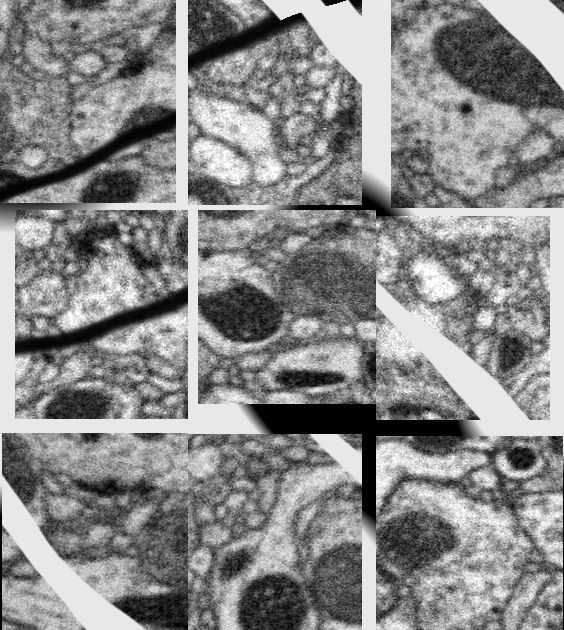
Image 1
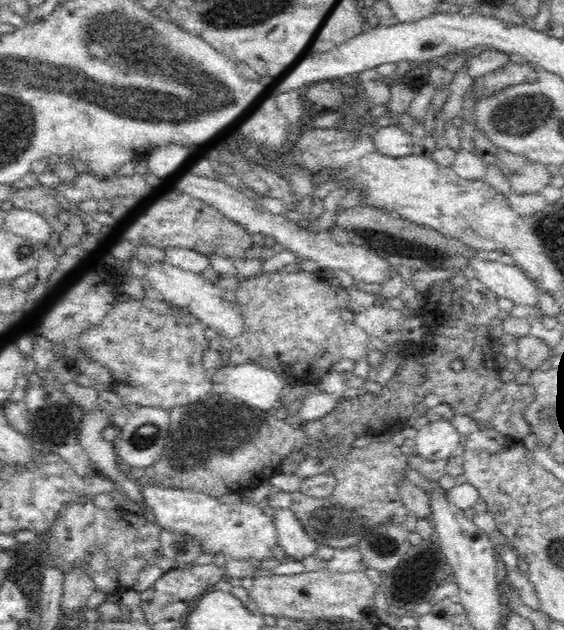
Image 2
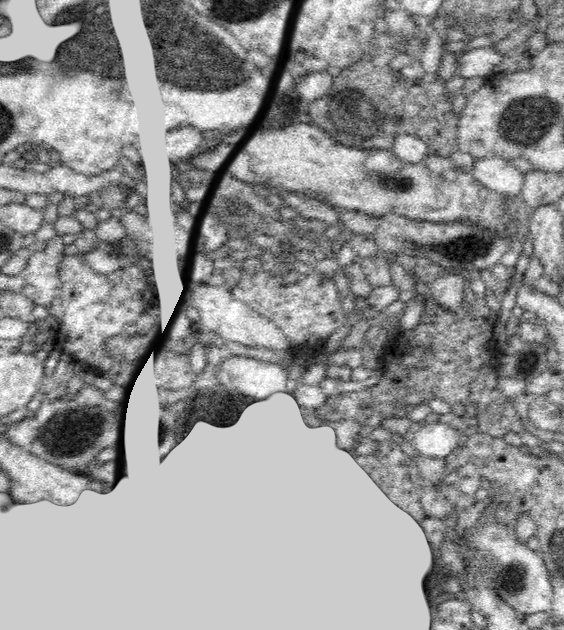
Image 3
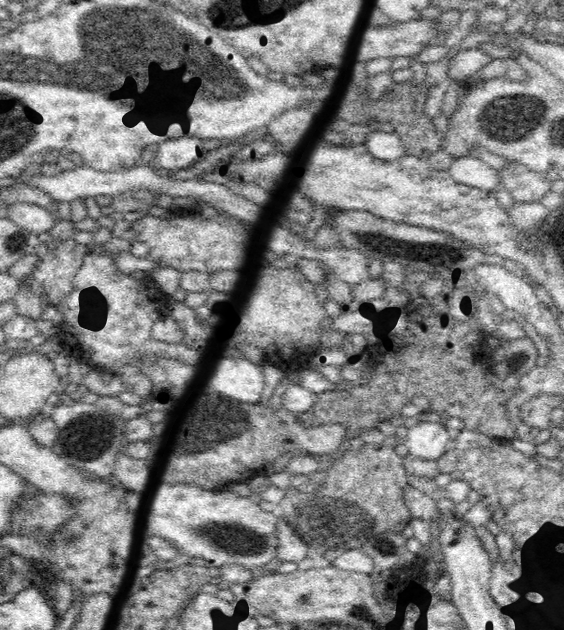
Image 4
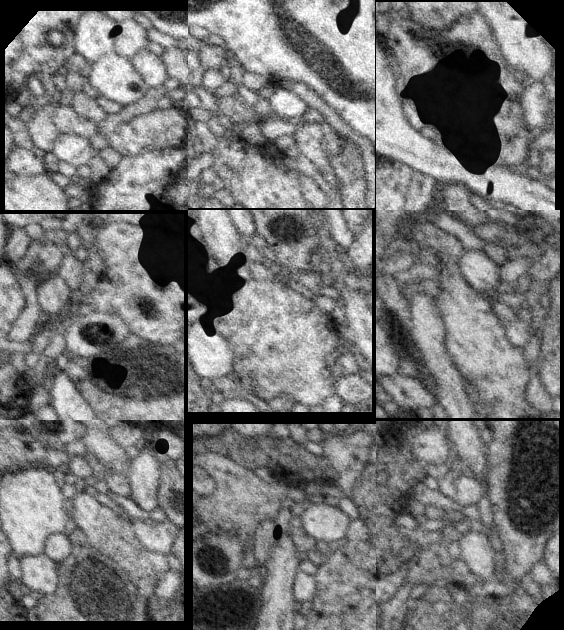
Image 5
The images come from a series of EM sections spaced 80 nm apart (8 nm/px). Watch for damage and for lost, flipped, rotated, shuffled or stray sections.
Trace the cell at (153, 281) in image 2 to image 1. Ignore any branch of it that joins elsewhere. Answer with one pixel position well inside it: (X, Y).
(231, 120)

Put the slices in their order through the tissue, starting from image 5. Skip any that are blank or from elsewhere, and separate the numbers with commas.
5, 2, 4, 3, 1

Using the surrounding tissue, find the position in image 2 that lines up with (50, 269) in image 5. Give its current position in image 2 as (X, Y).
(65, 416)

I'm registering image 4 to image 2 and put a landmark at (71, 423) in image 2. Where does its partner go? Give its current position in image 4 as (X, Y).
(103, 441)

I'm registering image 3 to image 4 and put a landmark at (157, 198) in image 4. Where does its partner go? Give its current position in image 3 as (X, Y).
(138, 196)

